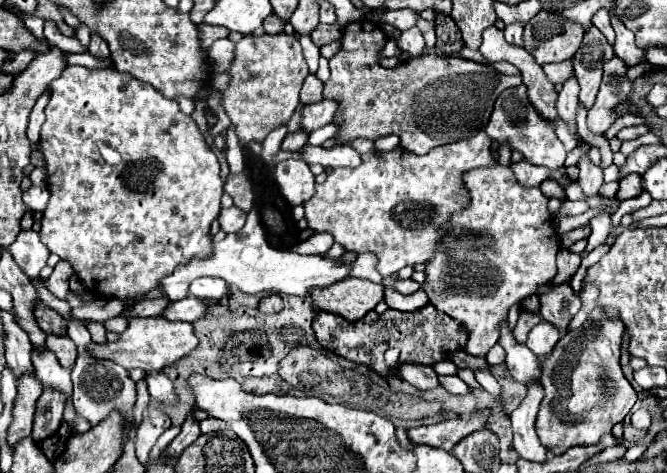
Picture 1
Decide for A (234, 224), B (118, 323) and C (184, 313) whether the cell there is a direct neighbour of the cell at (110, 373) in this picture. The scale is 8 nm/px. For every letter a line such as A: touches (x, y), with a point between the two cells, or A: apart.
A: apart
B: apart
C: apart

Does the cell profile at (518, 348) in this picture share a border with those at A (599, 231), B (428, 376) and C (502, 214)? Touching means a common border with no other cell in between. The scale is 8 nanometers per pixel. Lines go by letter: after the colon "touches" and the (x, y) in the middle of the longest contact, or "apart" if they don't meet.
A: apart
B: apart
C: touches (498, 330)

